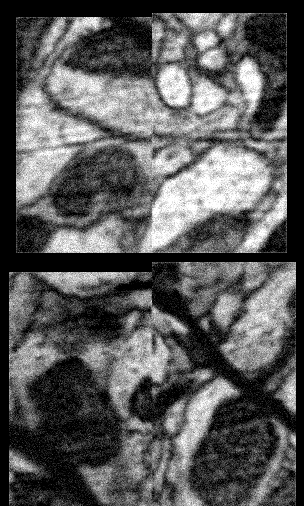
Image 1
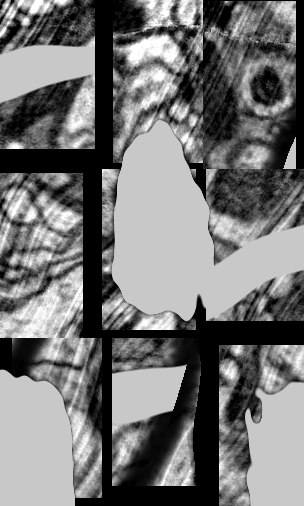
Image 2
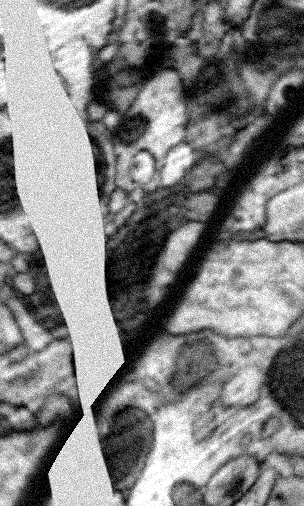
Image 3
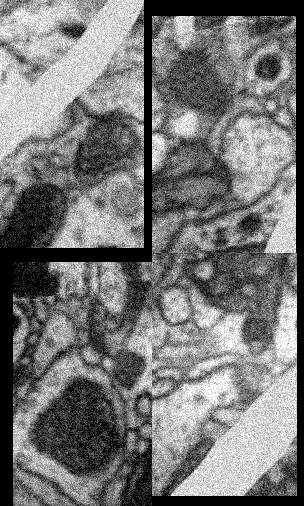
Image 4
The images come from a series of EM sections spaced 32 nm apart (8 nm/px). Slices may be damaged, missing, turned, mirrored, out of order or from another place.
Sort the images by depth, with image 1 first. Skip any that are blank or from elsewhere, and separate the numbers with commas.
1, 2, 4, 3

